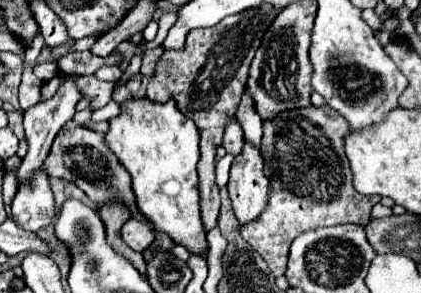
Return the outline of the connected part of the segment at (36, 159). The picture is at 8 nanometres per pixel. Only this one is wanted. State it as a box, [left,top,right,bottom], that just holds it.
[17,73,81,185]

